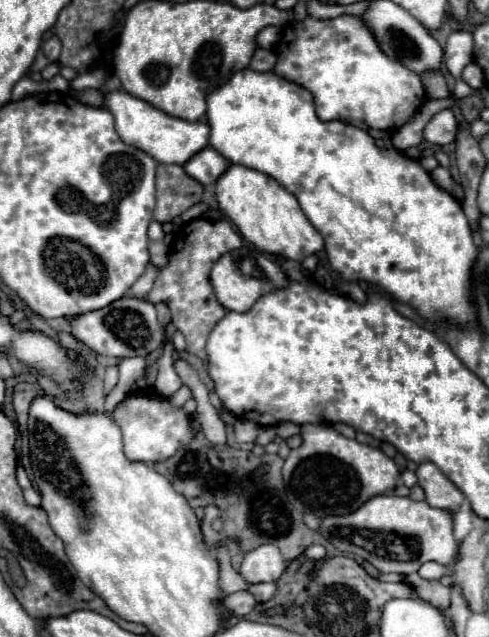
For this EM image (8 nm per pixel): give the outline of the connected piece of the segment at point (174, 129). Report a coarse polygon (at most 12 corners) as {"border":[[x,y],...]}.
{"border":[[102,92],[118,136],[158,162],[184,164],[210,126],[126,94]]}

